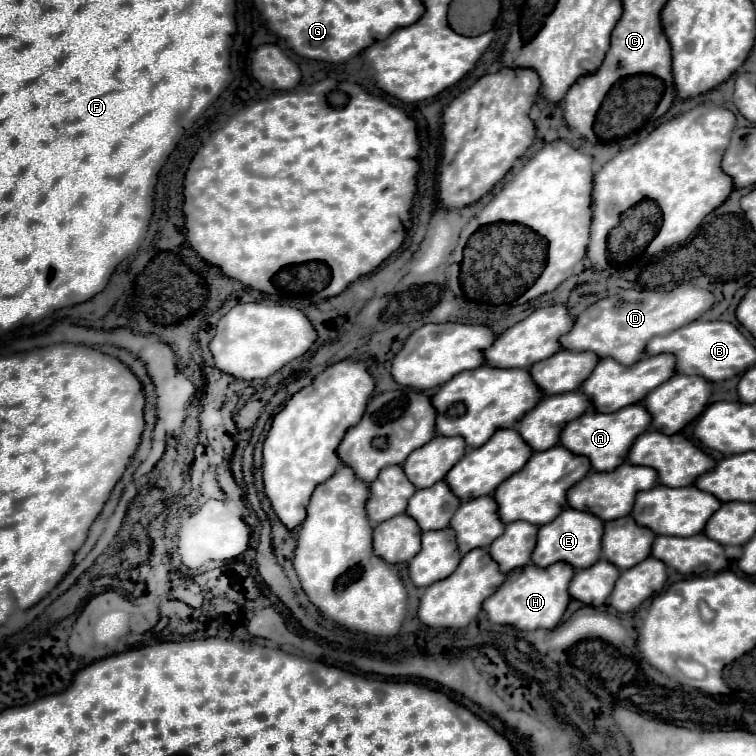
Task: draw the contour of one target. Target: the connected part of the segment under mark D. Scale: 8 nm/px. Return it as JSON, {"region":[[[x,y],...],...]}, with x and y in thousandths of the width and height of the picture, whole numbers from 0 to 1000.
{"region":[[[897,376],[889,386],[865,384],[825,384],[820,392],[799,394],[778,405],[762,423],[751,442],[741,444],[741,455],[754,466],[786,466],[791,474],[810,474],[825,484],[844,479],[860,447],[884,442],[931,415],[944,394],[937,384]]]}

